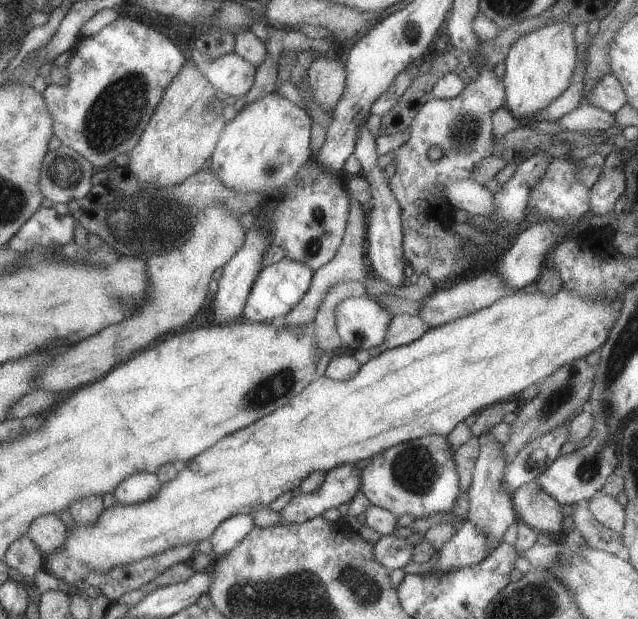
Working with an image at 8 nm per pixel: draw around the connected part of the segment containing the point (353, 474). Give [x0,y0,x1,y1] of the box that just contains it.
[279,463,362,523]

